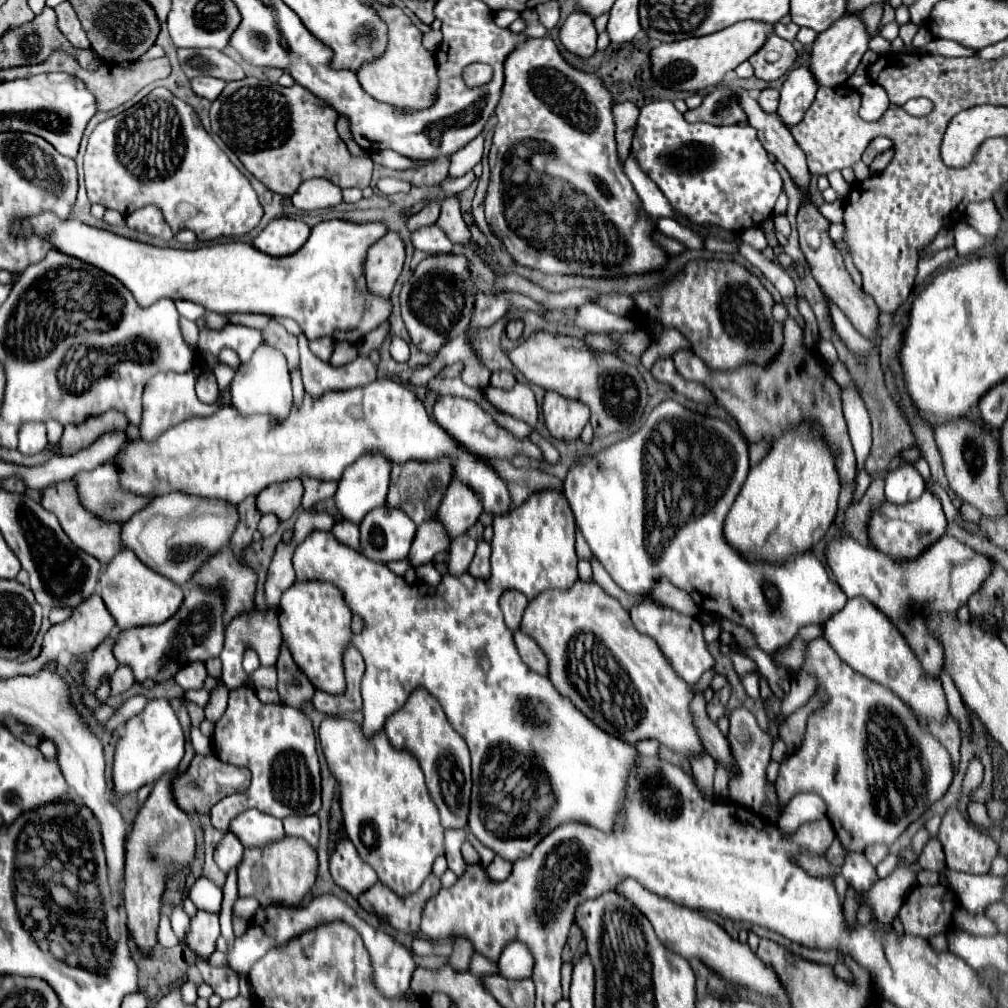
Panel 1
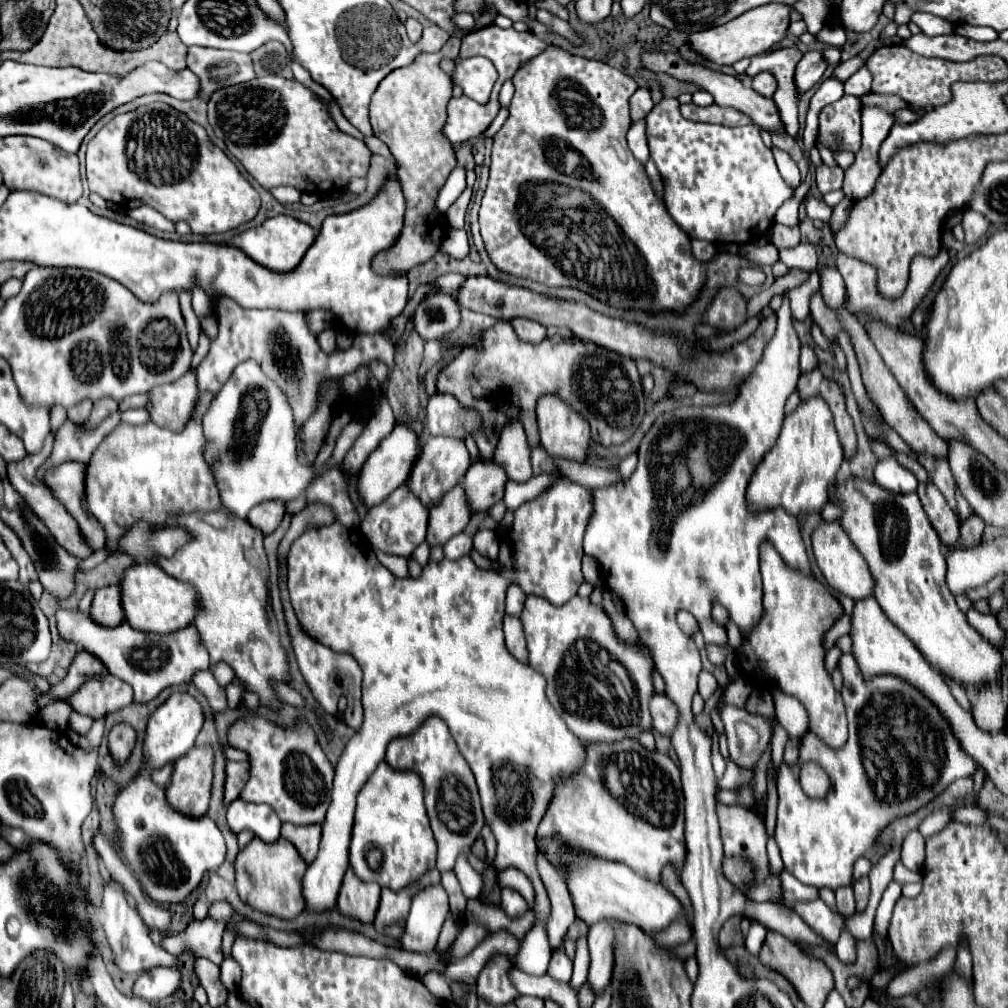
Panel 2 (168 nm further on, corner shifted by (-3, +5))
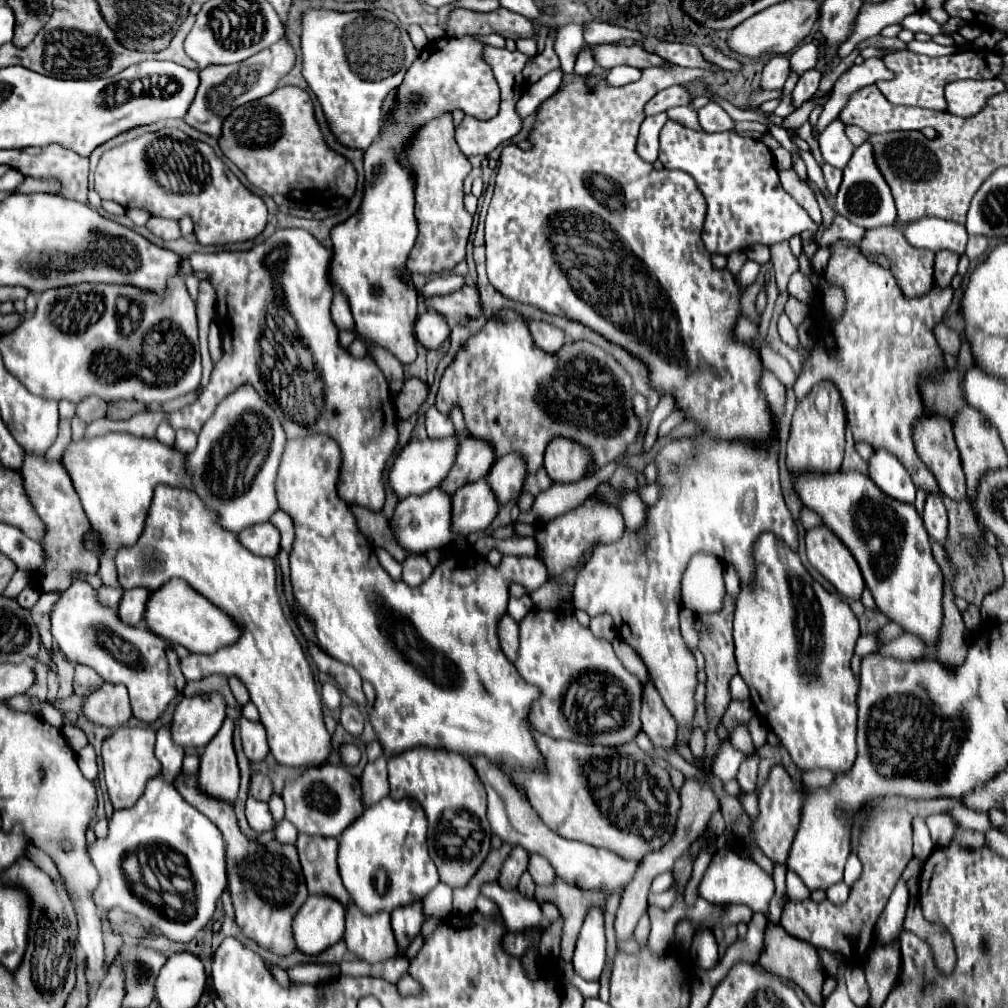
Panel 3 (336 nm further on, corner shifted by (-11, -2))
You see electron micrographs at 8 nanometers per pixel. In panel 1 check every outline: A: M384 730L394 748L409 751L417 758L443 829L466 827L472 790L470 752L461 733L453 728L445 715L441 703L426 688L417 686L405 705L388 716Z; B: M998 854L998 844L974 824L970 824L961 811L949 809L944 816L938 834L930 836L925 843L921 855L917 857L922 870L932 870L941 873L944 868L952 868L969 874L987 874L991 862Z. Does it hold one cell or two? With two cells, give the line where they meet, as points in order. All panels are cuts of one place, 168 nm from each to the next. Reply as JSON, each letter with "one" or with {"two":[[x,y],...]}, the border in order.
{"A":"one","B":{"two":[[936,836],[940,841],[946,866]]}}

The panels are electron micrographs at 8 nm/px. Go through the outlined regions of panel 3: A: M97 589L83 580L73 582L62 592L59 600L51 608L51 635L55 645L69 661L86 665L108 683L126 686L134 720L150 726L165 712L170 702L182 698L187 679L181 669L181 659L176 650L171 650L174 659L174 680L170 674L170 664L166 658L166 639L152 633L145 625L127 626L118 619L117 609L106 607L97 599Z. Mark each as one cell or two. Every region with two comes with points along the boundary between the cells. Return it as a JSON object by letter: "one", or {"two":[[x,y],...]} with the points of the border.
{"A":"one"}

